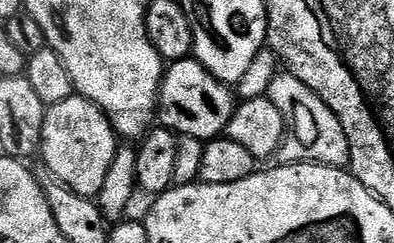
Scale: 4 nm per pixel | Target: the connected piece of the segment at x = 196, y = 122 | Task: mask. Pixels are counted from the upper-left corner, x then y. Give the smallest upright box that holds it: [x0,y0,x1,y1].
[157,57,236,141]

